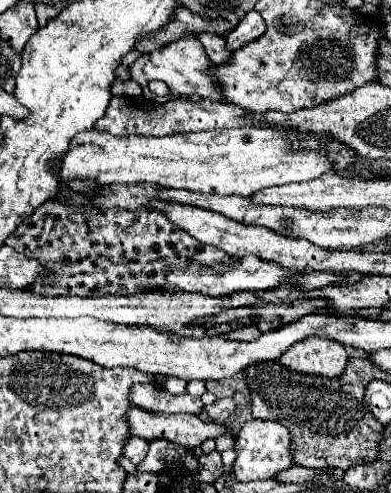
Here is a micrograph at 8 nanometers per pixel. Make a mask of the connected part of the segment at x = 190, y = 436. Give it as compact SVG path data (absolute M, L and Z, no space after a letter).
M131 407L129 413L129 425L131 435L143 437L147 441L153 439L167 439L175 441L187 449L201 445L209 437L219 437L227 431L227 425L223 423L205 423L197 415L153 415L139 407Z

